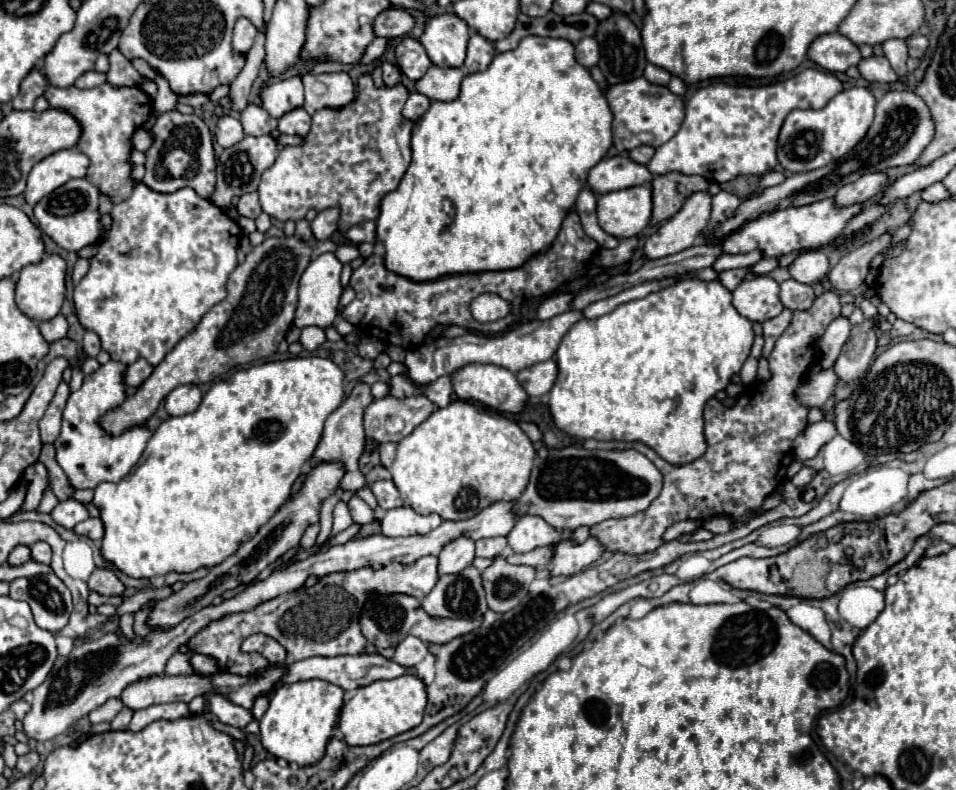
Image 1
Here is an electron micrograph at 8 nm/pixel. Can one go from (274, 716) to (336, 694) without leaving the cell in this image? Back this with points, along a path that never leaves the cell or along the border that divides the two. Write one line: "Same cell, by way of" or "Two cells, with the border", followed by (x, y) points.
Same cell, by way of (281, 716), (302, 718), (318, 714)

